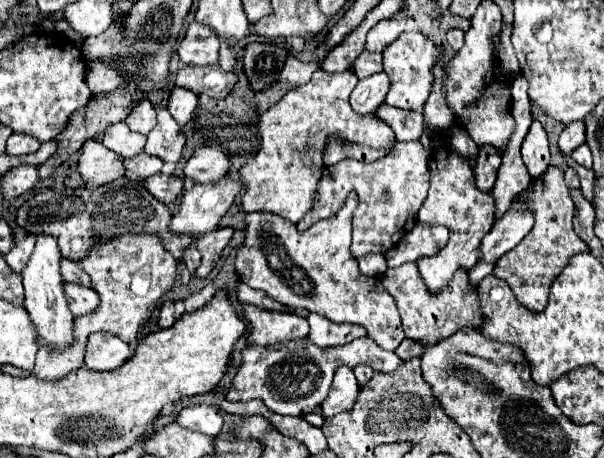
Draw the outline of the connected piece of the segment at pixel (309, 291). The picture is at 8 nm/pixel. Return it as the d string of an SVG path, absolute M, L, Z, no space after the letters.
M349 196L341 212L319 220L317 228L307 228L305 232L299 232L295 224L273 212L243 214L245 240L237 250L235 268L241 282L263 290L277 302L291 308L305 308L331 322L361 324L367 336L381 348L395 350L405 338L397 304L385 292L379 278L361 276L357 260L349 254L353 208L357 208L357 196Z

